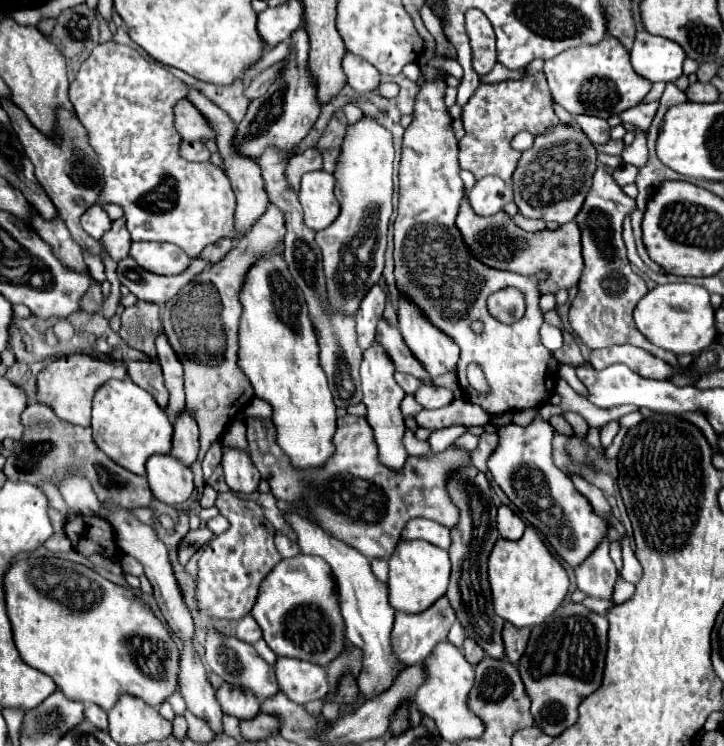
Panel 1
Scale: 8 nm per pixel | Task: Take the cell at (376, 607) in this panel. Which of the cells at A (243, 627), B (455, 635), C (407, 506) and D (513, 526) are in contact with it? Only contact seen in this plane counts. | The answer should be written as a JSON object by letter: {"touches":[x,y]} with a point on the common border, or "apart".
{"A":"apart","B":"apart","C":{"touches":[339,540]},"D":"apart"}

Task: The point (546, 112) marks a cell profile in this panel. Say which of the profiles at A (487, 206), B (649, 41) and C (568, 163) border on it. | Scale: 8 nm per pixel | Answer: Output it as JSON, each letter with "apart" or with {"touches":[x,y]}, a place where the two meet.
{"A":{"touches":[495,175]},"B":"apart","C":{"touches":[515,168]}}

